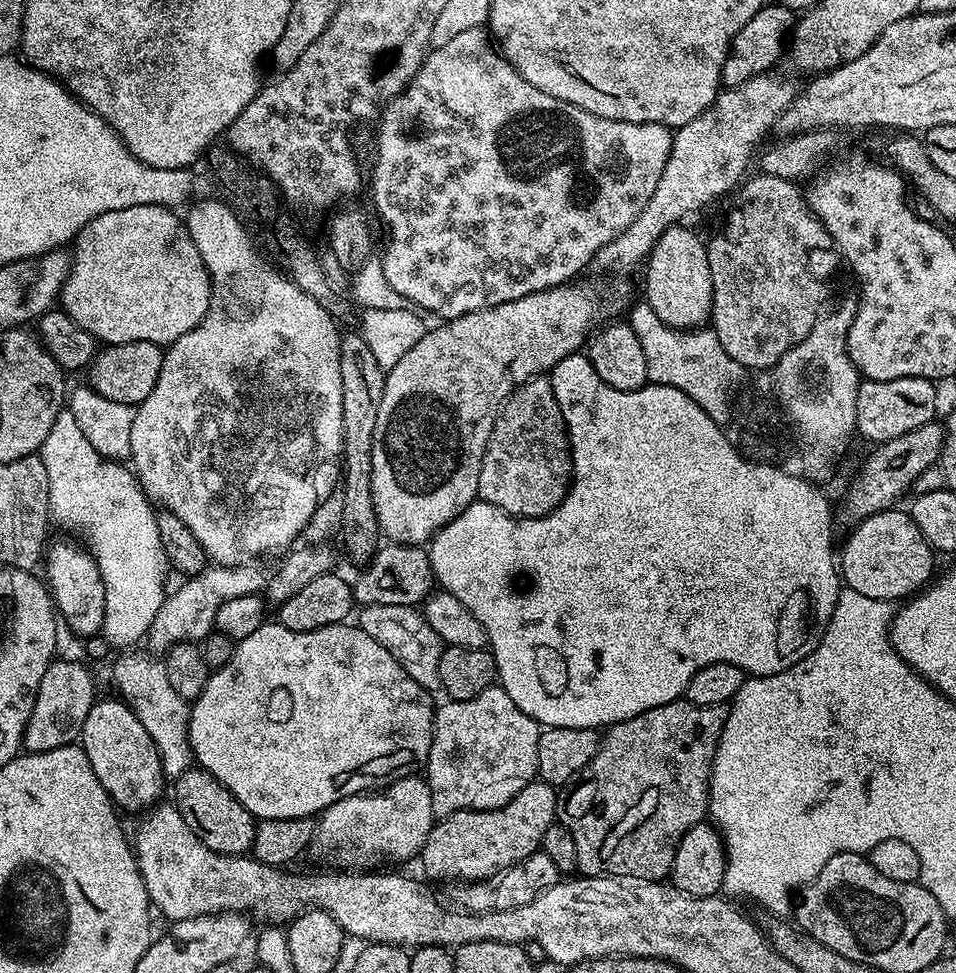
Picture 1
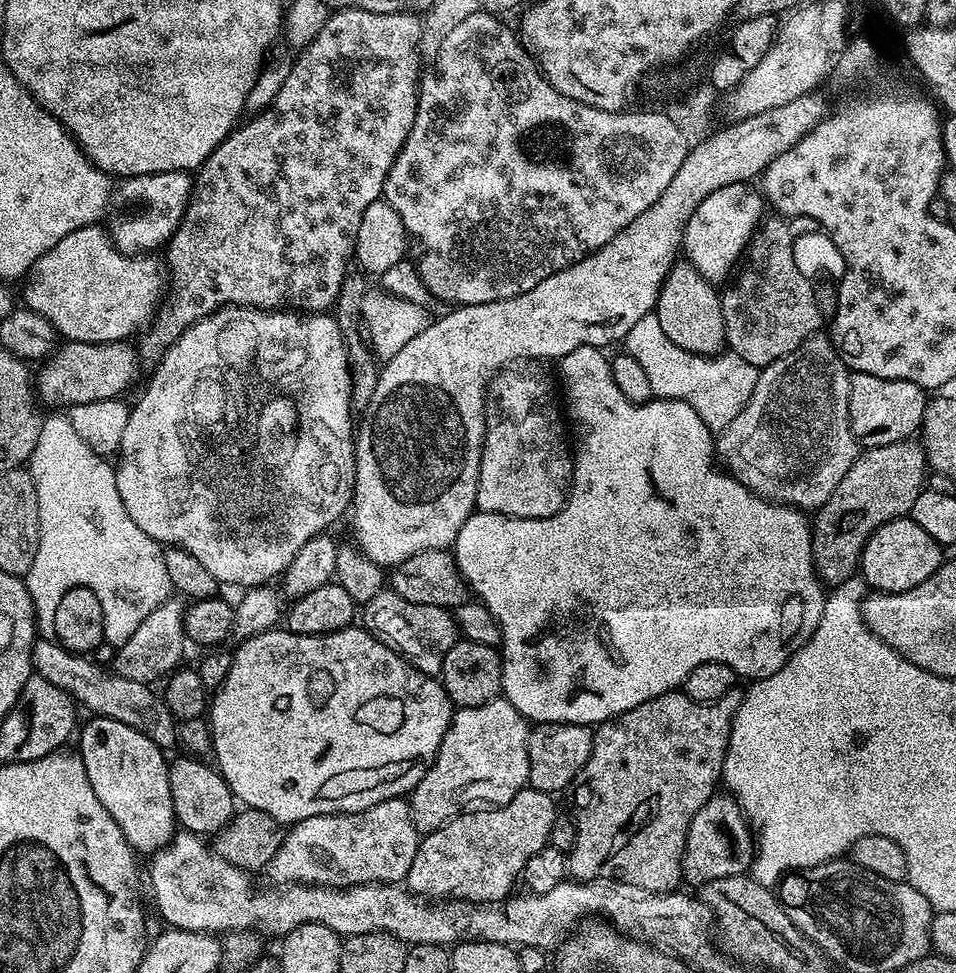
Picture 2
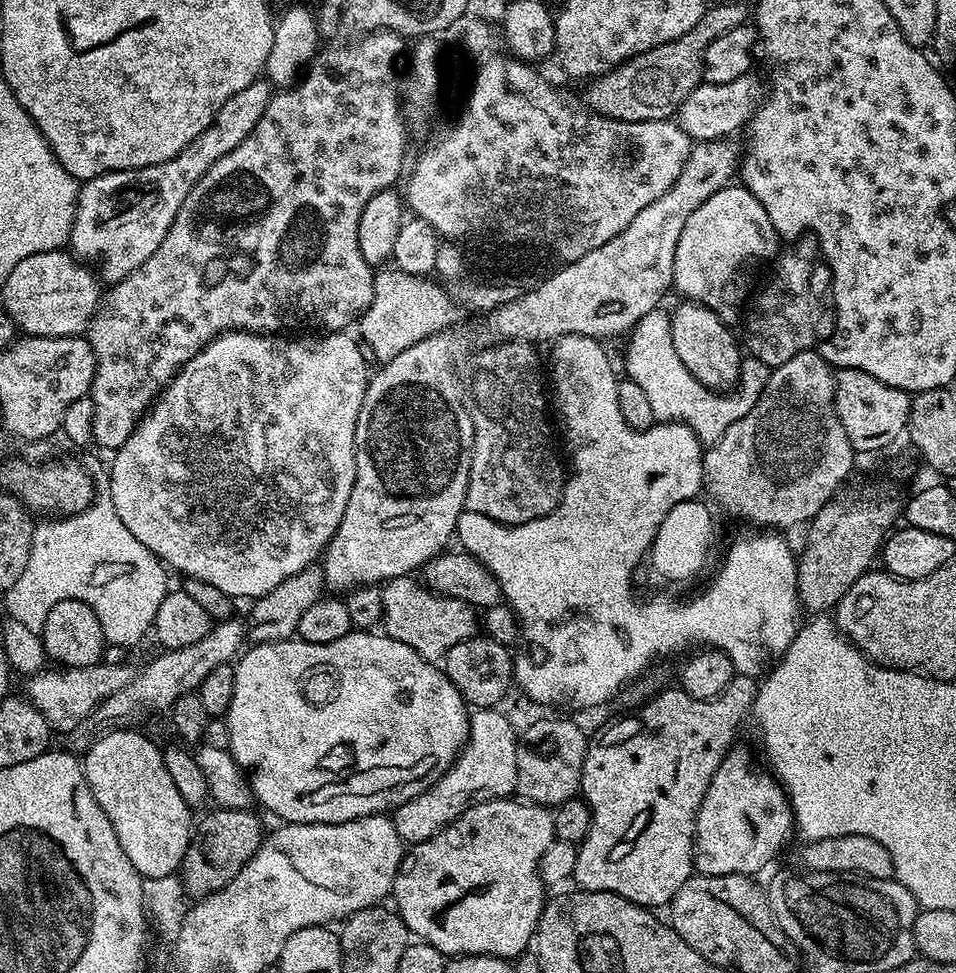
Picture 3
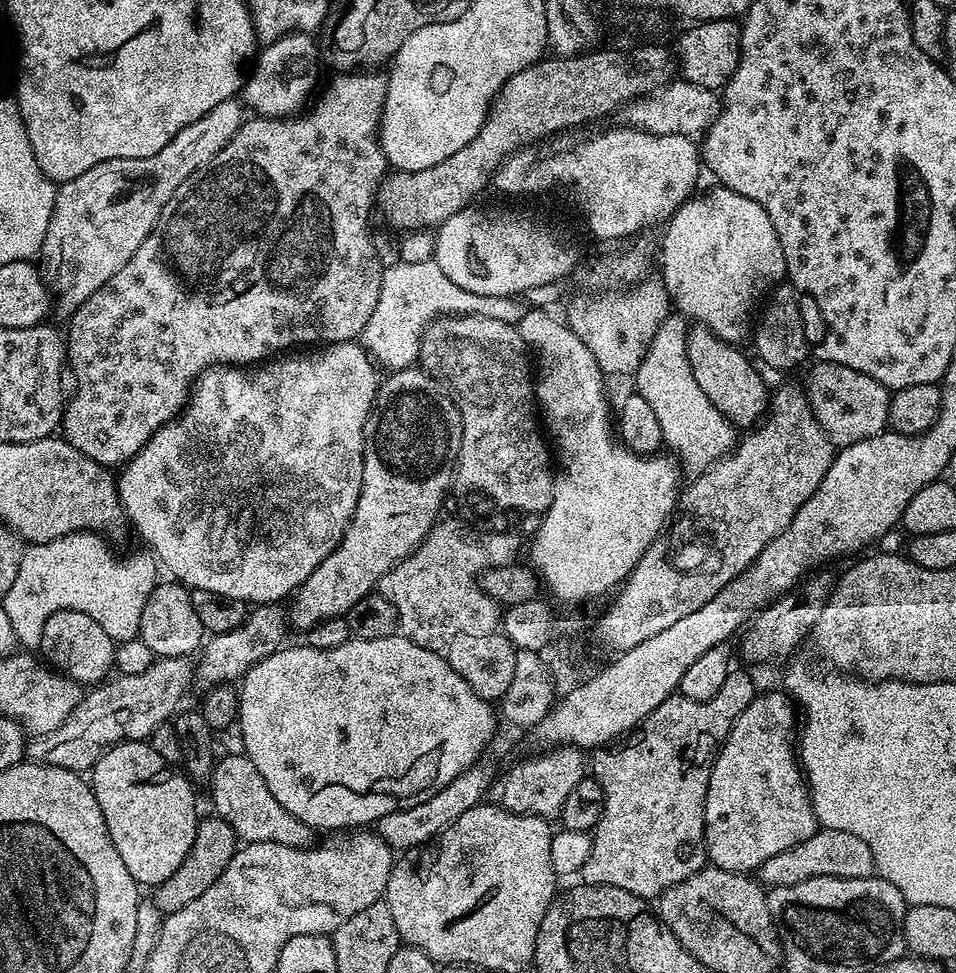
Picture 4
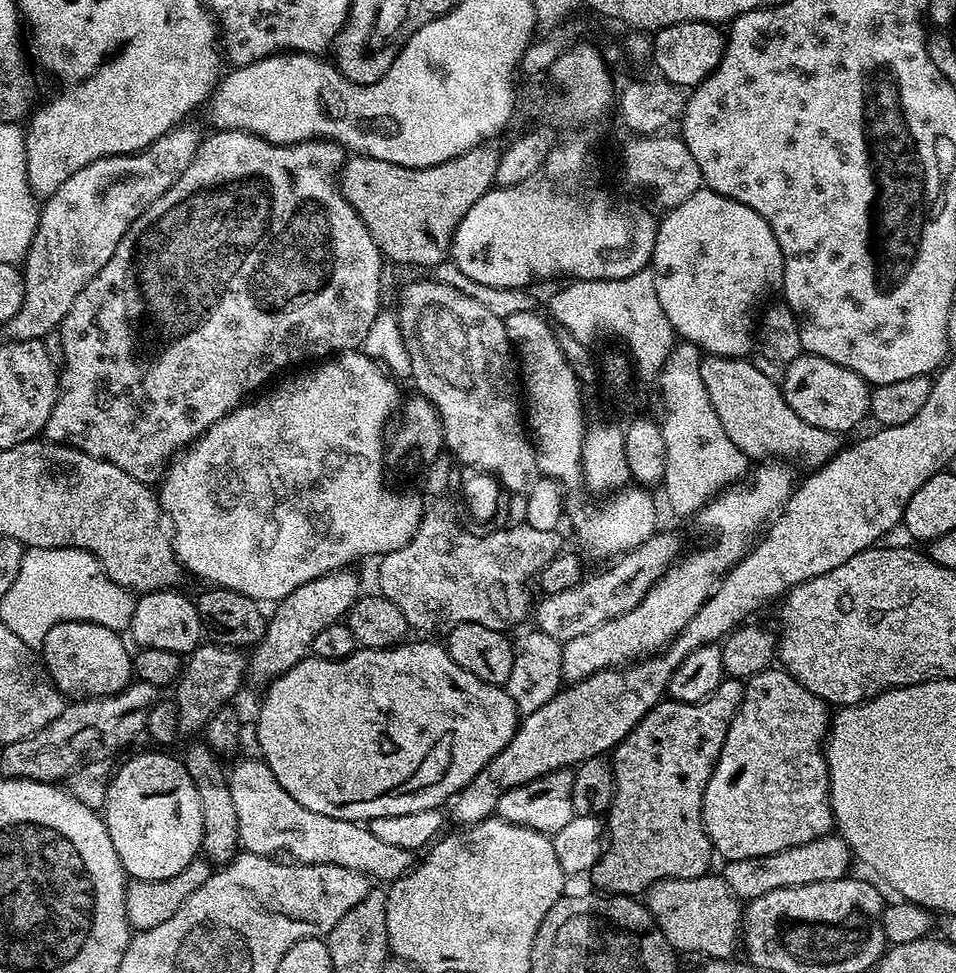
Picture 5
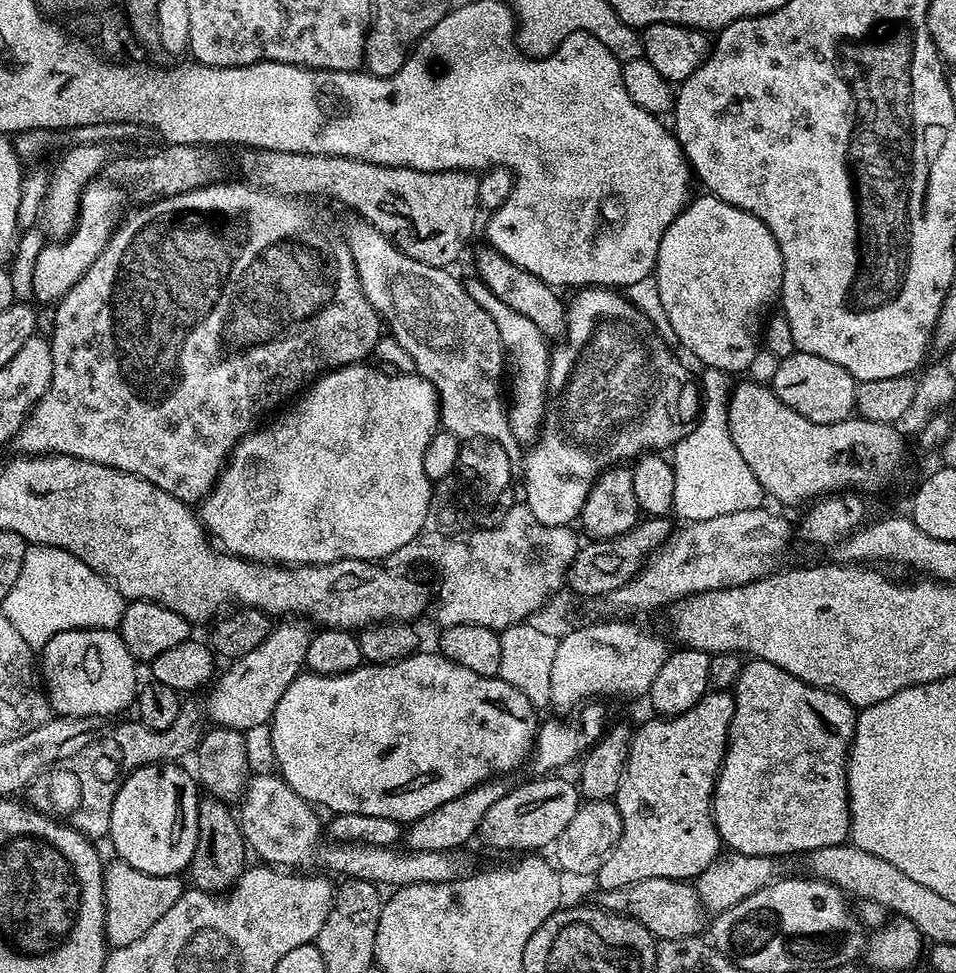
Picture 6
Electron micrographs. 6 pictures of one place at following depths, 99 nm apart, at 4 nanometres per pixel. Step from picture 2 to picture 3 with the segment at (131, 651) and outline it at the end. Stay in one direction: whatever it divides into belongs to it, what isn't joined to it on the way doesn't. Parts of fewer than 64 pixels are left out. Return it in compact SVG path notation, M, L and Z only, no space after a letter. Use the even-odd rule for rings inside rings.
M127 663L120 665L91 664L85 668L45 670L29 679L27 699L46 718L49 729L72 732L87 716L91 717L102 701L132 681L133 669Z

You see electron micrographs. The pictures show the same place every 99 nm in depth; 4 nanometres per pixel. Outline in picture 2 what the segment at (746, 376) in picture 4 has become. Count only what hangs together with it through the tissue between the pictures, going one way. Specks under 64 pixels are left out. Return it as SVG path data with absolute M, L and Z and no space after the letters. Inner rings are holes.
M676 262L668 277L664 280L662 290L656 299L654 309L662 331L666 338L674 342L674 346L682 346L682 350L690 350L690 354L699 356L715 356L725 347L724 335L725 309L720 309L720 296L717 285L709 283L687 262Z

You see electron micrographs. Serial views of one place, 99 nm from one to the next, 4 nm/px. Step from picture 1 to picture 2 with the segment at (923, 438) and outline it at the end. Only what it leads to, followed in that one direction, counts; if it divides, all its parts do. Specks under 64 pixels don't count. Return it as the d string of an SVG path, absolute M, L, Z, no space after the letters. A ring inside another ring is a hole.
M901 442L899 444L887 444L877 448L869 448L861 451L856 460L846 470L846 478L838 482L834 494L826 498L821 508L815 509L812 525L812 560L816 563L816 574L825 585L835 586L846 582L851 576L857 575L860 567L860 555L874 530L891 520L899 520L911 513L914 502L920 492L925 491L926 461L924 449L916 442Z

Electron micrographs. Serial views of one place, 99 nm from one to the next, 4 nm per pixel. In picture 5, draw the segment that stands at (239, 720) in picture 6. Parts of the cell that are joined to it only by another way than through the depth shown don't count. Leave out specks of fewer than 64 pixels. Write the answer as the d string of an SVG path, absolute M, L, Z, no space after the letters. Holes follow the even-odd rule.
M352 570L327 572L326 575L314 578L298 586L298 590L286 594L286 598L279 600L273 607L276 609L270 612L266 634L260 643L251 649L248 660L251 679L253 676L261 686L267 685L286 670L293 668L298 661L307 660L314 637L320 631L326 630L326 626L341 623L361 595L360 580Z

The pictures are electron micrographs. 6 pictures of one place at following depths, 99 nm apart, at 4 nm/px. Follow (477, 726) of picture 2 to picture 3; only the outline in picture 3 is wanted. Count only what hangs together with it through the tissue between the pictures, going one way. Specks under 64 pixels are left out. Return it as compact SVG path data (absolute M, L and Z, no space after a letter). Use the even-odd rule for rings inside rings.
M476 710L471 713L468 722L468 740L460 750L449 768L418 798L410 798L402 806L398 806L391 813L390 819L394 830L398 832L404 840L405 845L411 846L428 840L434 833L440 832L453 820L457 820L468 808L473 808L475 804L481 804L487 800L502 800L511 797L516 790L516 746L518 743L517 729L512 729L512 724L500 713L500 710Z

